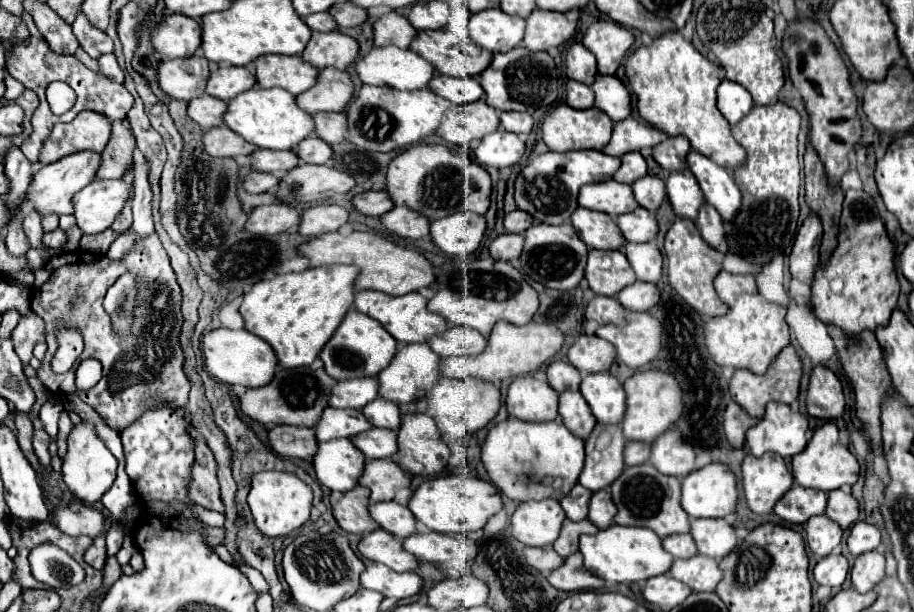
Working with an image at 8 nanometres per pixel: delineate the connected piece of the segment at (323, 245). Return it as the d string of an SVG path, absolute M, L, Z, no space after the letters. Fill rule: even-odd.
M338 231L326 233L318 239L312 239L304 245L300 245L298 253L310 261L310 267L332 265L332 263L358 267L360 273L354 281L356 291L376 289L376 291L382 291L388 295L406 295L410 291L418 291L422 287L428 287L434 283L432 265L422 253L408 249L408 247L394 245L392 241L388 241L376 233L366 233L366 231L352 231L350 235L340 235Z

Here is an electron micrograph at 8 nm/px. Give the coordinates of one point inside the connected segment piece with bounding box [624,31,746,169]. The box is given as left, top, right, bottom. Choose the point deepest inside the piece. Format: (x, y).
(675, 85)

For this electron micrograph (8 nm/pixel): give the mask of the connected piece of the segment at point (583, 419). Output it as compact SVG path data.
M564 391L560 393L560 407L558 413L562 417L562 423L576 433L576 437L586 439L588 433L596 425L596 417L592 415L588 403L584 401L582 393L578 391Z

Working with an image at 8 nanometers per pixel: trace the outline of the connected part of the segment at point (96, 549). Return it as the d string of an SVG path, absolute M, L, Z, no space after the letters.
M106 523L104 535L96 537L94 543L88 547L88 551L84 553L84 561L96 570L103 570L106 562L106 533L108 533L108 527L110 525Z

